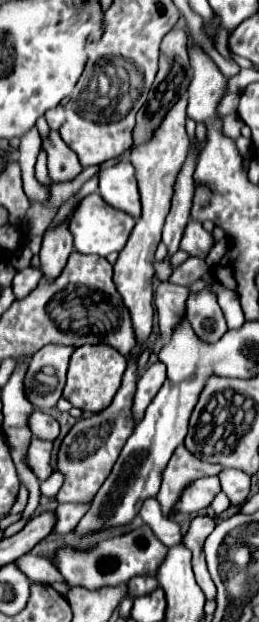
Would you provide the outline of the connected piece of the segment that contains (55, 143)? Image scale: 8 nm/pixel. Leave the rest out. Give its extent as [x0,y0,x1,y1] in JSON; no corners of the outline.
[41,130,83,182]

